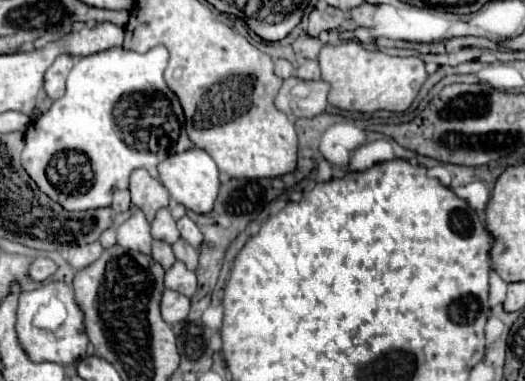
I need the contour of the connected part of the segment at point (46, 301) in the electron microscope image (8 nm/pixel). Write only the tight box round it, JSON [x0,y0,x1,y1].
[16,281,88,365]

